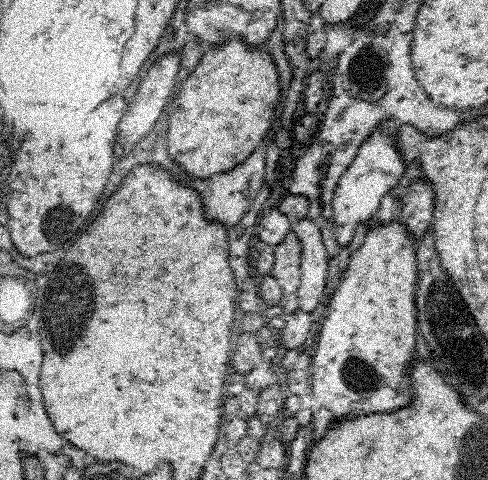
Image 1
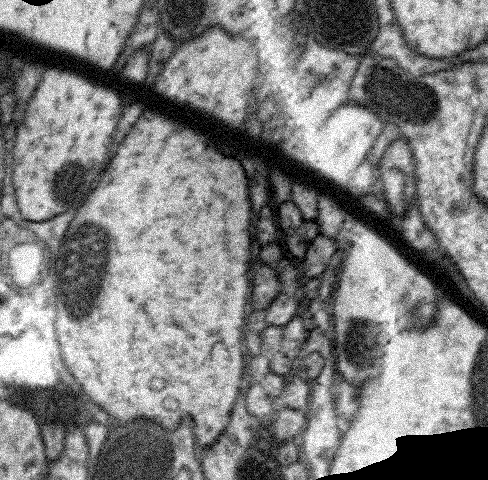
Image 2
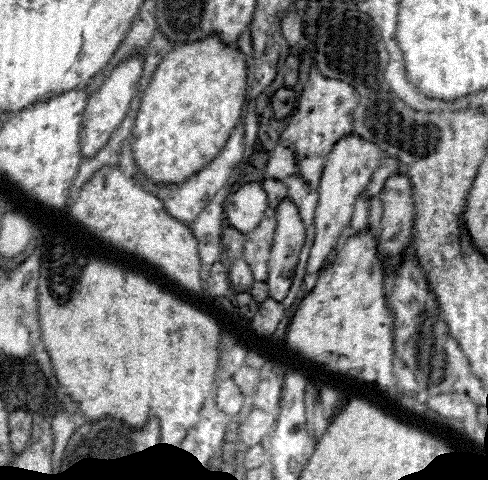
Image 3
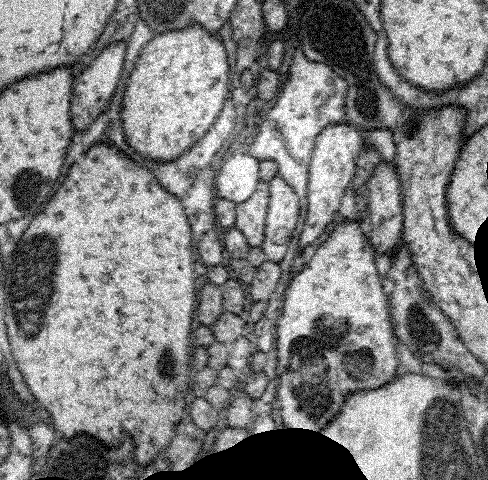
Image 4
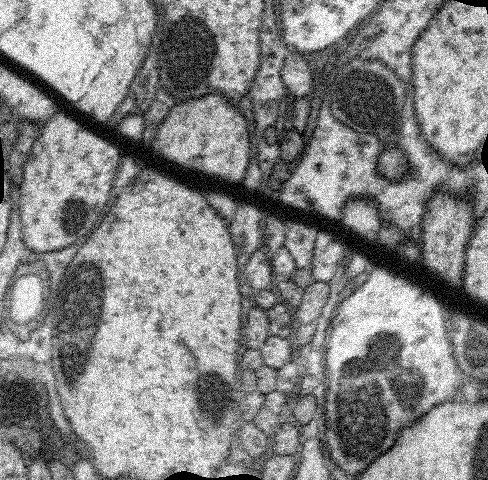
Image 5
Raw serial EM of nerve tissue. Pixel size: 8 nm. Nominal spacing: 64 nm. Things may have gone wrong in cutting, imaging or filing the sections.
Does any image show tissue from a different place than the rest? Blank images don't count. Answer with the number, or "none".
none

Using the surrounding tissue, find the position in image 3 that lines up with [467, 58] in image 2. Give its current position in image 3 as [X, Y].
[468, 94]

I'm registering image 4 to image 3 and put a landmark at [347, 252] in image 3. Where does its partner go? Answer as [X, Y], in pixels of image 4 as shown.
[338, 223]

